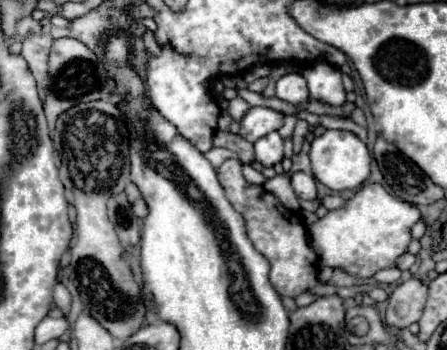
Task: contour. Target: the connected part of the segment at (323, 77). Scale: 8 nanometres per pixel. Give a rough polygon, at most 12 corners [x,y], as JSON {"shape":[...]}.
{"shape":[[326,61],[302,71],[310,99],[342,105],[342,71]]}

